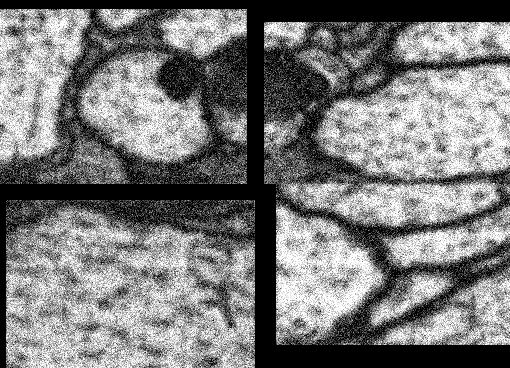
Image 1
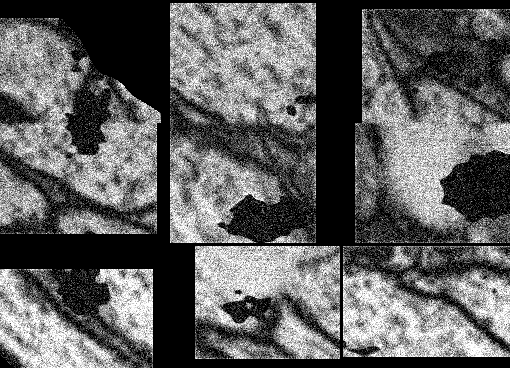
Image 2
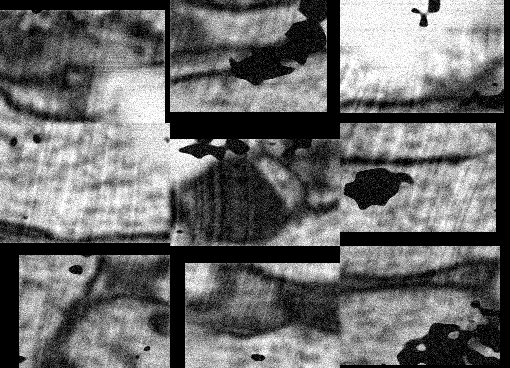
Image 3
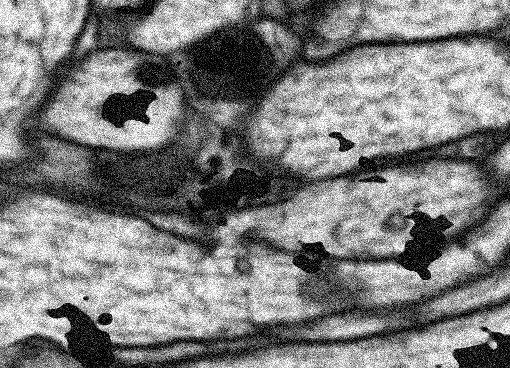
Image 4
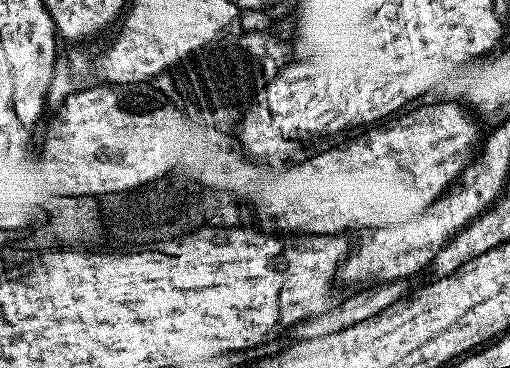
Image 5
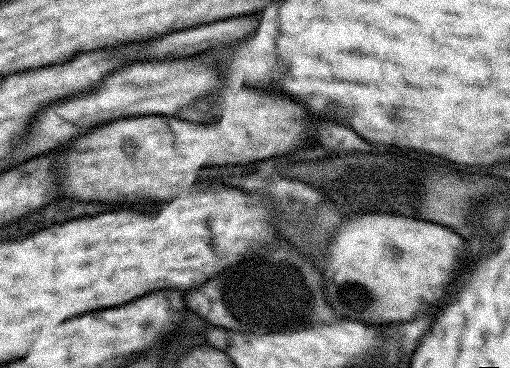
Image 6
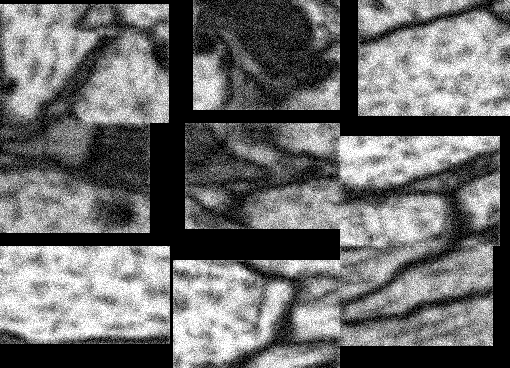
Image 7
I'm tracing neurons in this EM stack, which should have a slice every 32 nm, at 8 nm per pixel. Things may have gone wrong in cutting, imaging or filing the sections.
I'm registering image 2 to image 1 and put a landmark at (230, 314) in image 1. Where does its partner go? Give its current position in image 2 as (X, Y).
(307, 114)

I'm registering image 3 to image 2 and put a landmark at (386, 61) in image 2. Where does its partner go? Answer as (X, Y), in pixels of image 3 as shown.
(52, 119)

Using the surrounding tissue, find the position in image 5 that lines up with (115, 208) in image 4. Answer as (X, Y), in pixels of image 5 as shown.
(132, 249)

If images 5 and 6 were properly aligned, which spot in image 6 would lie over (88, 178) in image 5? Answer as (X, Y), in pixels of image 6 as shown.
(414, 236)

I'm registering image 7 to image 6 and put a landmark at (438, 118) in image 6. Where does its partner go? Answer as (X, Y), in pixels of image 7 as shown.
(82, 212)

